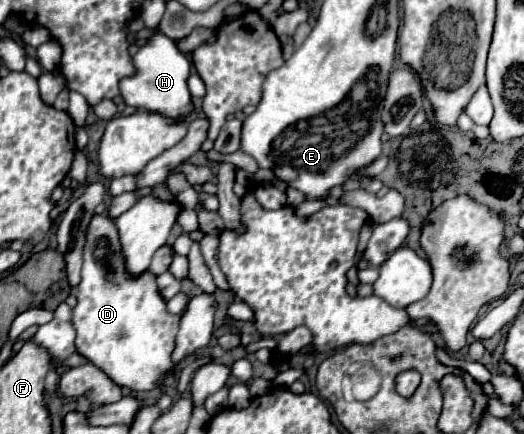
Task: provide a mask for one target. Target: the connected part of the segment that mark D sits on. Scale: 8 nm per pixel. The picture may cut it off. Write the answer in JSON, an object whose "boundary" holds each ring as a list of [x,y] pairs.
{"boundary":[[[93,215],[85,243],[81,283],[77,285],[77,305],[73,307],[73,325],[77,329],[77,353],[91,361],[95,367],[99,367],[117,385],[129,387],[131,391],[151,391],[155,387],[169,387],[175,383],[177,365],[173,363],[171,355],[177,345],[179,323],[181,315],[169,313],[167,301],[157,289],[157,275],[153,275],[151,271],[131,275],[127,271],[125,255],[113,219],[107,215]]]}

